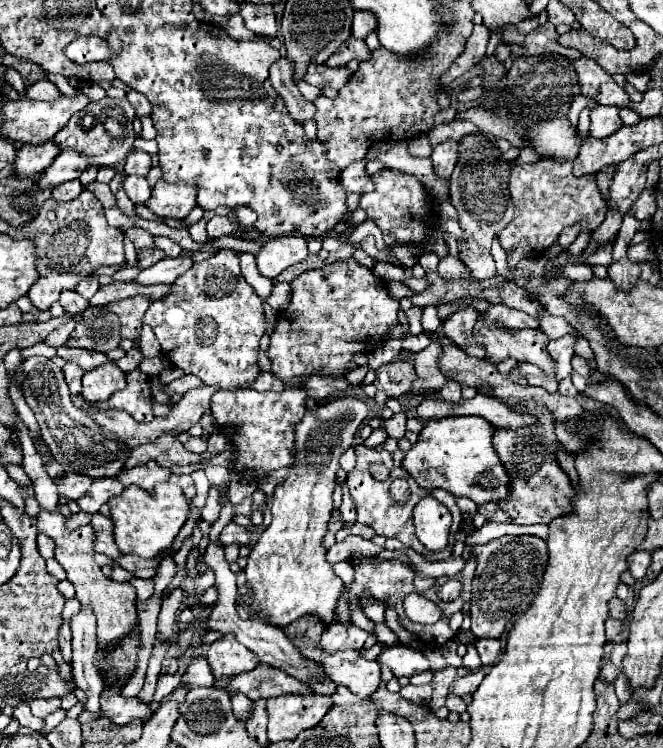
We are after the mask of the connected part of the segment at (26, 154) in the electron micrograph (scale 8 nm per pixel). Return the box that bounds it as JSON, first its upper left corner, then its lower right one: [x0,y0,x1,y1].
[16,141,60,177]

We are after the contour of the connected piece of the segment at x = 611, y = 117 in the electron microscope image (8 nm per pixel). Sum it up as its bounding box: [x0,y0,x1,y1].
[588,107,622,139]

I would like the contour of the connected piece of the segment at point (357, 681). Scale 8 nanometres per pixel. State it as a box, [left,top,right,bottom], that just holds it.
[294,639,380,699]

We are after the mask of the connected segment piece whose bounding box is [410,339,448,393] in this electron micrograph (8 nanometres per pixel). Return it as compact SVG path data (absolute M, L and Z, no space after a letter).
M432 340L432 343L419 353L419 360L415 360L414 369L416 369L416 381L410 387L412 393L418 393L424 387L442 387L444 383L448 383L448 379L442 375L440 367L438 367L438 355L440 355L440 344L438 340Z

